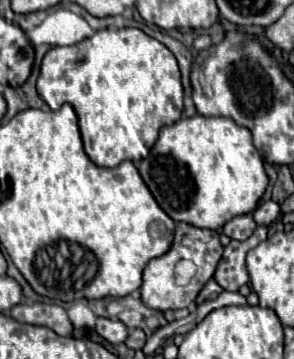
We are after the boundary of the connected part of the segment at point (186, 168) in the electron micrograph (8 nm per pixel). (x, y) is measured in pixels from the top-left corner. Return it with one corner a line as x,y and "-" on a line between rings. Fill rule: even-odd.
194,115
180,119
170,127
162,127
156,145
150,149
150,155
138,163
138,171
166,215
170,215
174,221
184,221
202,229
222,229
232,217
252,213
268,187
264,161
252,145
250,131
238,127
226,117

